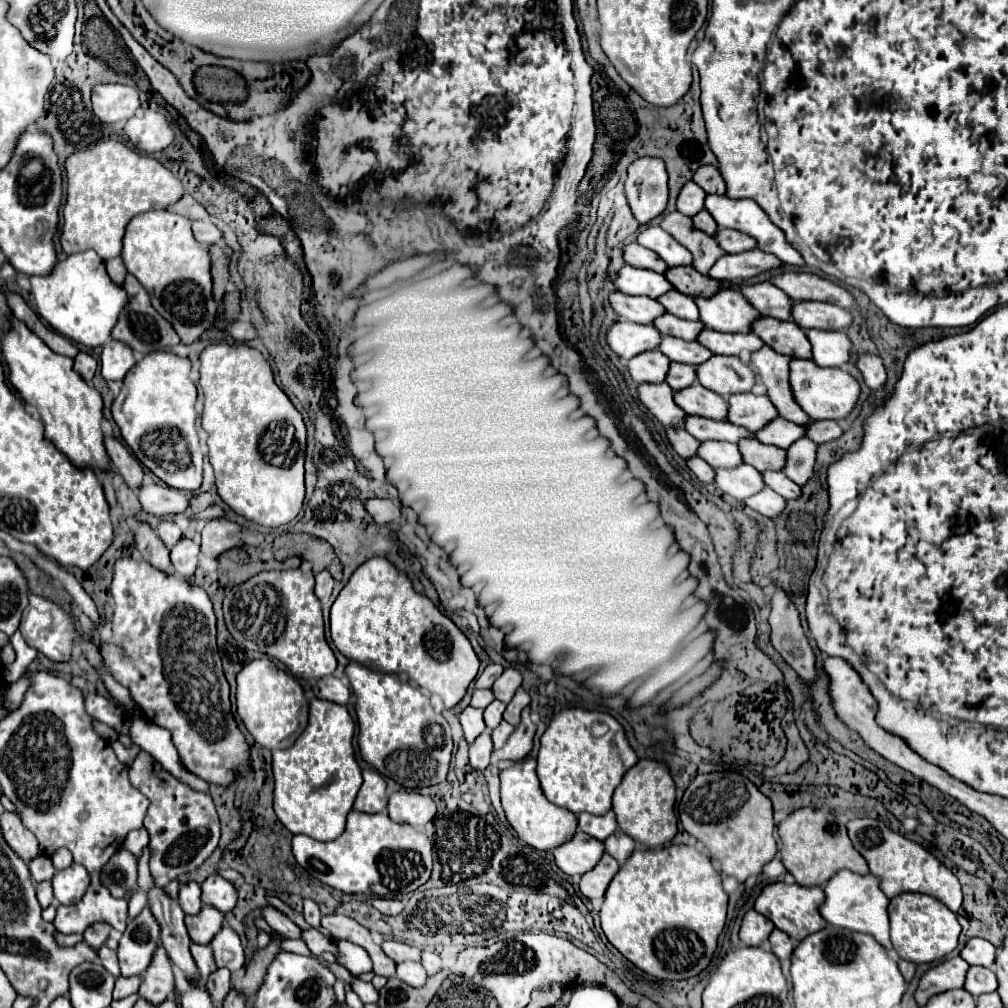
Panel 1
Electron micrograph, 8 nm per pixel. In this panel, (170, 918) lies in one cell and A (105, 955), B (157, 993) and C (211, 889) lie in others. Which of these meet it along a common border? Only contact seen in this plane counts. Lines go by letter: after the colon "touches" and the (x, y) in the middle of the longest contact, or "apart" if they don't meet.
A: apart
B: touches (167, 954)
C: apart

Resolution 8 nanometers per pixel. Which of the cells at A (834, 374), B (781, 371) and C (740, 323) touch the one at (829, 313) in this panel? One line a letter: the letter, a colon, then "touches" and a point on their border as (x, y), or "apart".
A: apart
B: apart
C: apart

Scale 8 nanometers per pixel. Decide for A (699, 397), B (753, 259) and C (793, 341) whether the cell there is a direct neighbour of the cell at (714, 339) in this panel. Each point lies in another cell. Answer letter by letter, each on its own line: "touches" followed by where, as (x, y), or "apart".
A: apart
B: apart
C: touches (757, 336)

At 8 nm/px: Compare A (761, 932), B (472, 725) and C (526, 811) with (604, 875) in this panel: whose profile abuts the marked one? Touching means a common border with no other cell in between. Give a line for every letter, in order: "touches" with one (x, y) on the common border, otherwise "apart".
A: apart
B: apart
C: apart

